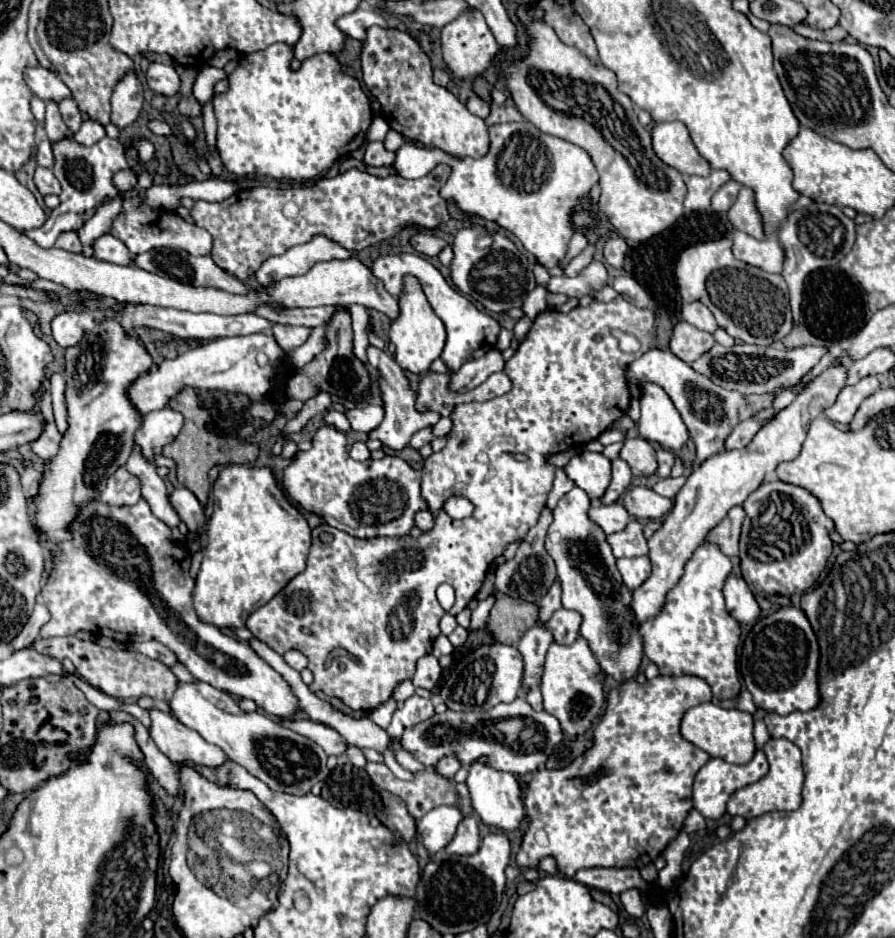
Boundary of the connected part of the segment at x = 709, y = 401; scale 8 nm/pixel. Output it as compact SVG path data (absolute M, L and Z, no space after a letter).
M651 348L639 359L633 361L627 367L626 375L632 383L652 382L661 386L669 394L675 408L681 412L681 418L687 424L689 434L691 434L691 438L693 438L693 442L699 450L697 456L695 456L695 464L701 464L709 456L713 456L717 452L723 452L725 450L723 440L729 436L729 432L735 428L735 424L747 420L747 412L749 412L749 418L751 418L755 412L765 410L773 404L771 394L749 396L749 400L747 400L739 392L723 390L717 384L713 384L709 378L691 370L691 366L687 362L679 360L673 352L659 350L659 348Z

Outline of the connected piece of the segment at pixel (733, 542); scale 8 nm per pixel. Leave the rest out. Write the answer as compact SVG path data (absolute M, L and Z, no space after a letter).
M735 506L729 510L729 514L715 526L705 538L705 544L715 544L721 548L721 552L729 558L737 556L737 544L739 544L739 532L741 522L745 518L745 512L741 506Z

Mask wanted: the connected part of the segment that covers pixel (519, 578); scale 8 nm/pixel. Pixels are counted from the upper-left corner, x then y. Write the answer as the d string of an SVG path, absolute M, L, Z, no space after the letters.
M545 506L541 516L539 516L539 522L529 530L527 538L519 544L515 556L507 562L503 562L497 572L495 572L495 590L505 594L505 596L511 596L511 598L523 598L527 602L541 602L541 598L545 596L545 592L549 590L551 582L555 580L555 562L553 558L547 554L543 542L545 542L545 532L551 524L553 516L551 516L551 510Z

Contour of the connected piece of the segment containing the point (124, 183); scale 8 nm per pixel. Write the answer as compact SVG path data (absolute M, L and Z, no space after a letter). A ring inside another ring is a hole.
M123 170L123 172L119 172L113 178L113 182L119 188L119 192L125 192L125 190L129 190L137 182L137 178L135 178L135 174L131 174L131 170Z

